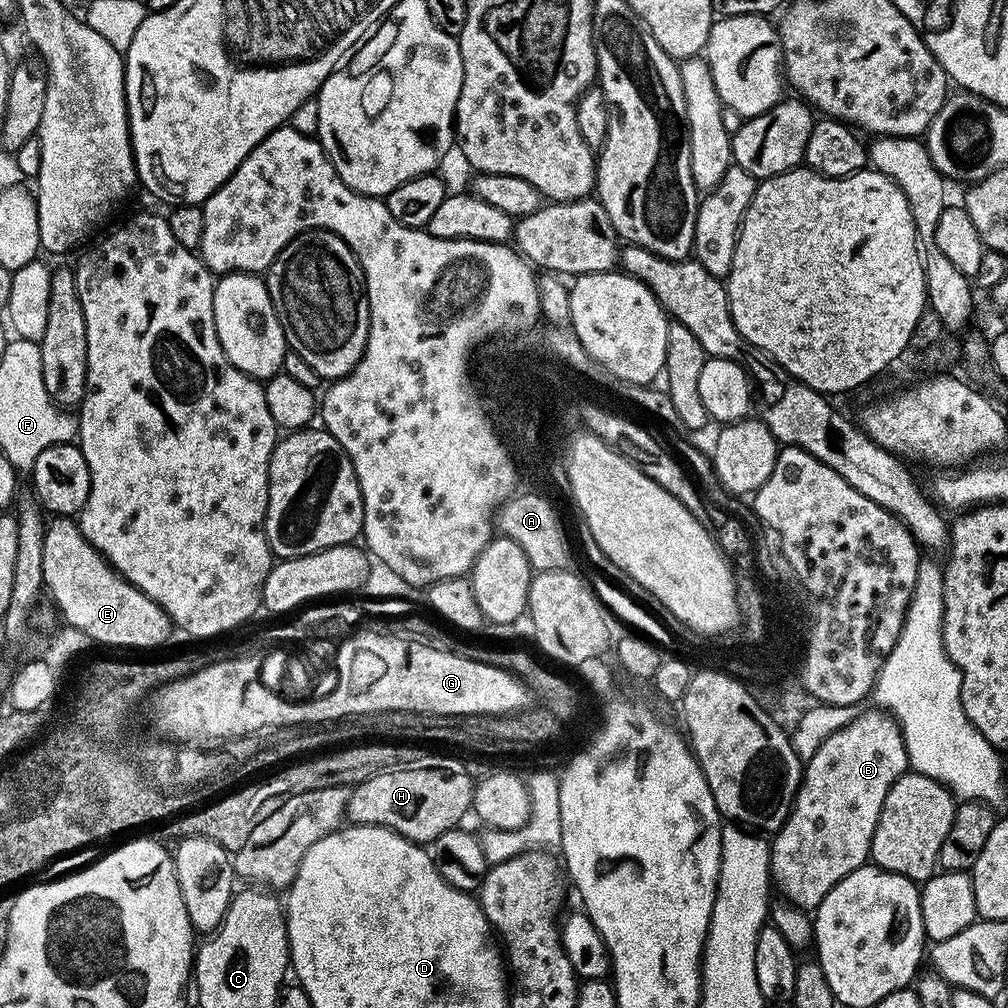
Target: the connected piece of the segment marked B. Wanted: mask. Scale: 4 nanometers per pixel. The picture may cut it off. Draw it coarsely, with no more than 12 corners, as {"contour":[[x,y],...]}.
{"contour":[[883,710],[806,761],[771,841],[771,883],[815,910],[869,863],[909,771]]}

